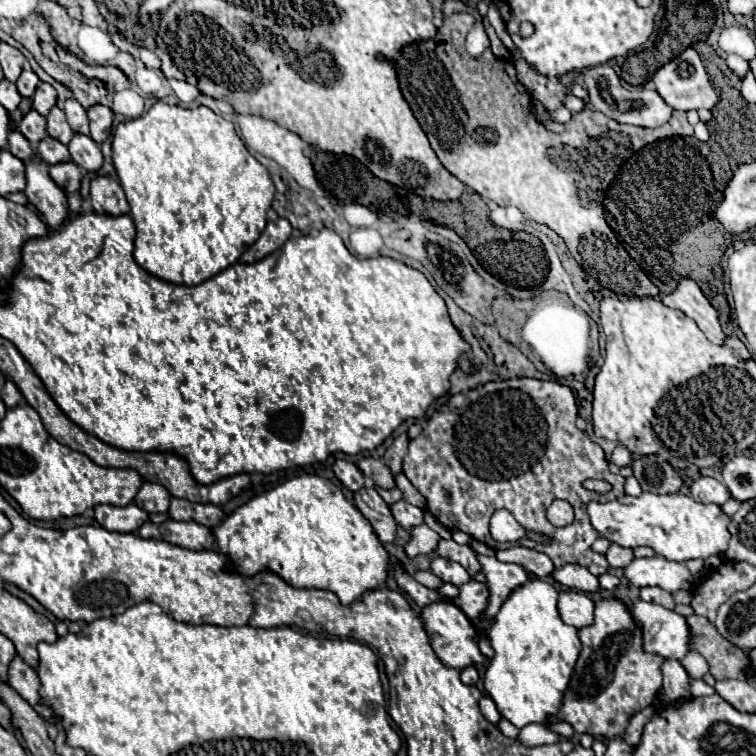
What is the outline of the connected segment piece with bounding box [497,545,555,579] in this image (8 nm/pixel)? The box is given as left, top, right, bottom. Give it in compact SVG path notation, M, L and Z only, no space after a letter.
M519 545L505 549L505 551L497 551L497 559L505 561L505 563L517 563L517 565L525 567L527 573L531 573L539 579L549 577L555 569L551 559L545 553L539 553L539 551L533 551L527 547L519 547Z

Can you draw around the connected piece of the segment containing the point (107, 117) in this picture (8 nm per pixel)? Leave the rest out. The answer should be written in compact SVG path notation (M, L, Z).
M93 105L87 109L89 121L91 121L91 139L95 143L103 143L111 135L111 123L113 123L113 111L105 105Z

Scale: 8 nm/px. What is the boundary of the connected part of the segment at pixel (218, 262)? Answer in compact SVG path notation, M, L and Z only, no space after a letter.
M157 101L143 117L119 123L113 132L112 161L137 227L135 261L147 273L175 285L199 285L221 273L251 247L267 223L275 187L267 169L247 151L231 121L209 107L183 109Z

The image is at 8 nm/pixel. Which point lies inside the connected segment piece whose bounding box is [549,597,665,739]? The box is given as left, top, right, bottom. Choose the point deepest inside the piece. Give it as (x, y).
(614, 678)

